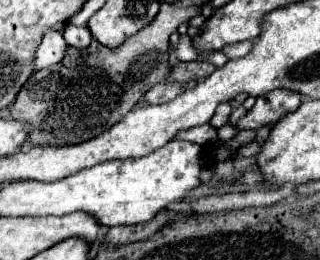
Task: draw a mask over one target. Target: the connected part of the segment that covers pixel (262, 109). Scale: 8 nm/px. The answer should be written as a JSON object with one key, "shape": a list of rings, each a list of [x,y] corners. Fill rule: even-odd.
{"shape":[[[274,89],[256,99],[256,105],[242,117],[236,127],[238,129],[260,129],[264,125],[276,123],[280,117],[296,111],[302,103],[300,93],[292,93],[290,89]]]}

